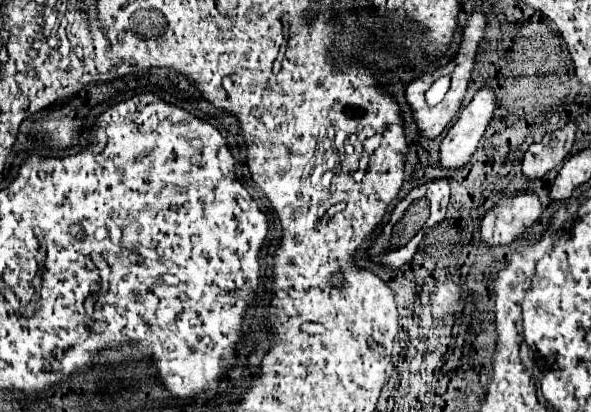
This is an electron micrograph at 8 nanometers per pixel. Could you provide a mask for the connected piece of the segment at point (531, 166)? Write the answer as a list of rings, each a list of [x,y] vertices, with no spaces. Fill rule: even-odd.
[[[567,123],[567,127],[551,133],[549,137],[551,139],[543,139],[529,147],[521,163],[525,179],[545,179],[545,175],[569,155],[575,139],[575,123]]]

